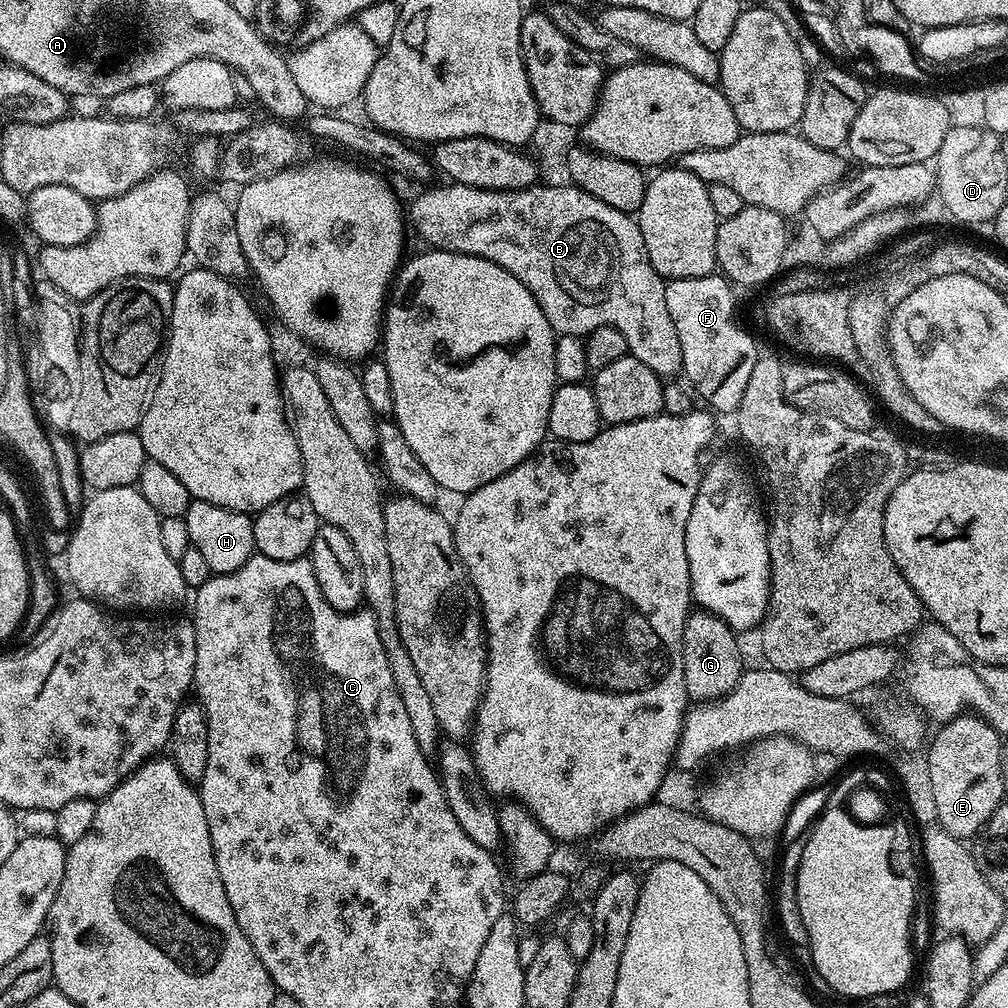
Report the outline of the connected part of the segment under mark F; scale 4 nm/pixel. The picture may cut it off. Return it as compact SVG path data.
M713 274L668 280L664 289L666 310L670 310L674 330L678 330L678 342L682 342L682 372L685 377L688 375L691 391L699 399L701 396L713 413L735 413L742 394L746 394L746 382L750 382L758 349L755 338L736 321L733 285L723 275Z

